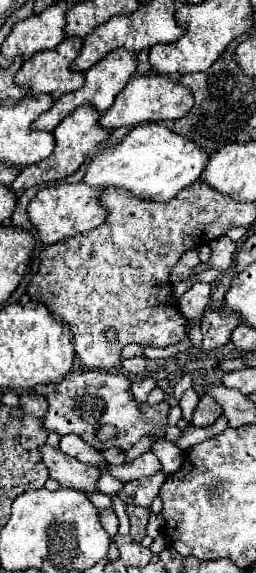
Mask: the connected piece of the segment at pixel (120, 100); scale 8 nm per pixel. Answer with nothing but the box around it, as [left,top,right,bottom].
[100,73,194,129]

